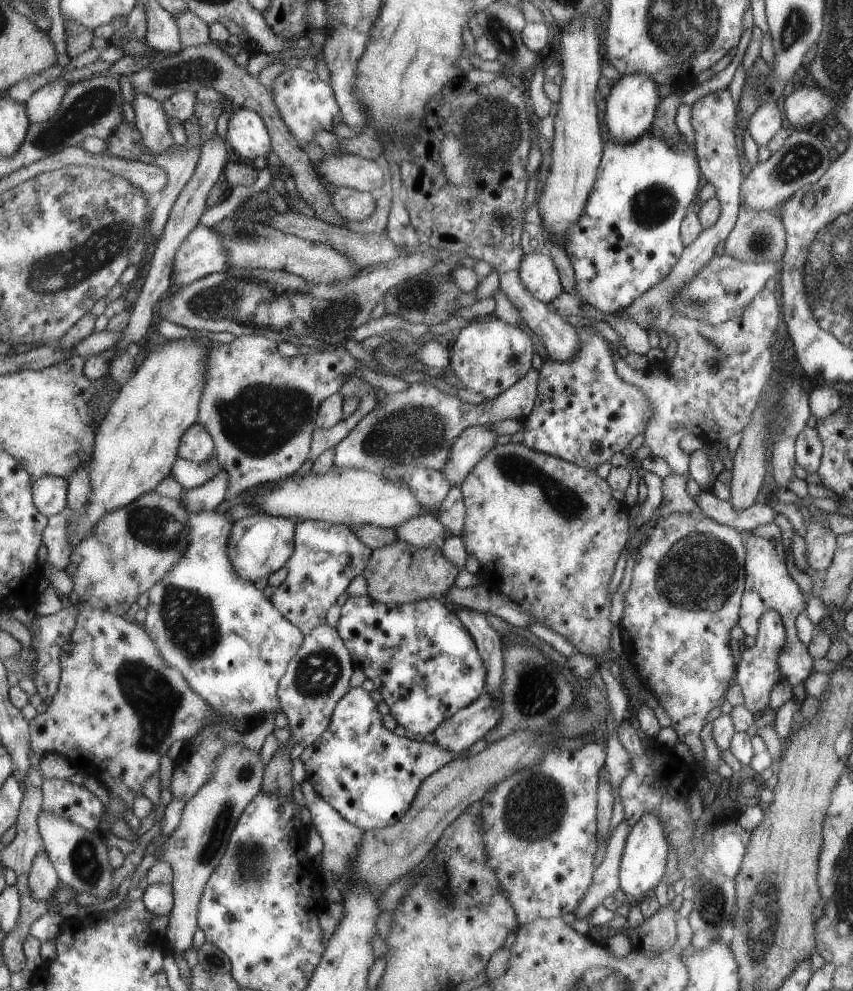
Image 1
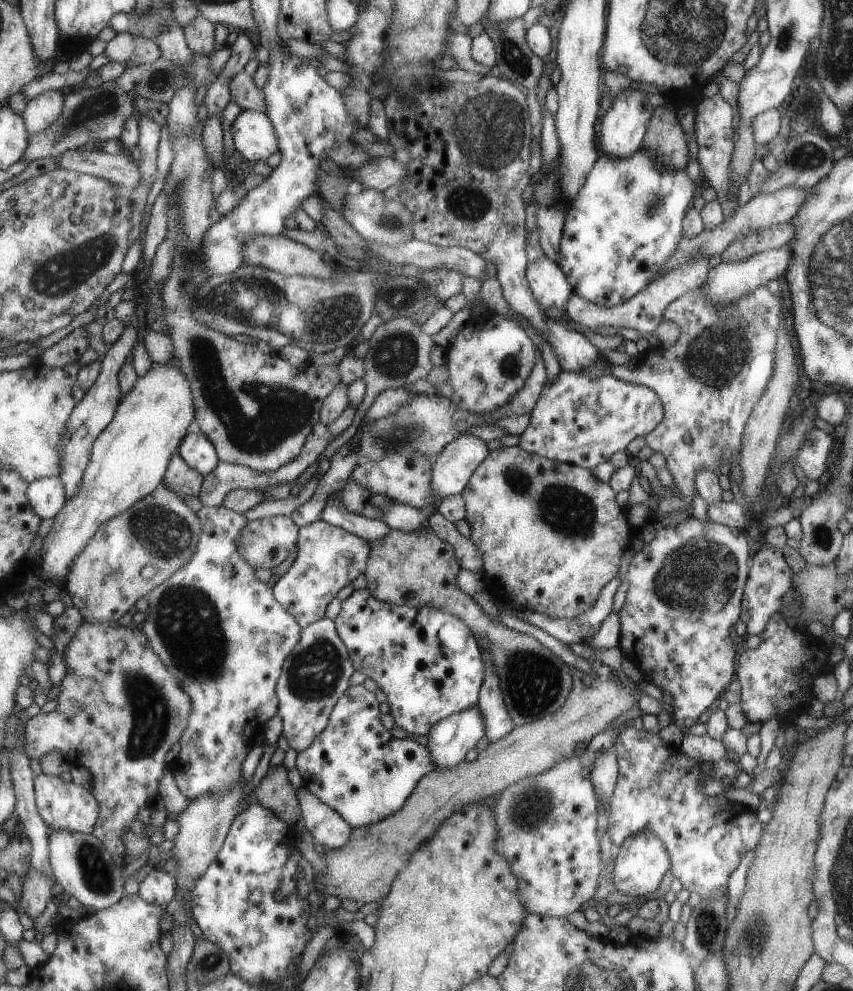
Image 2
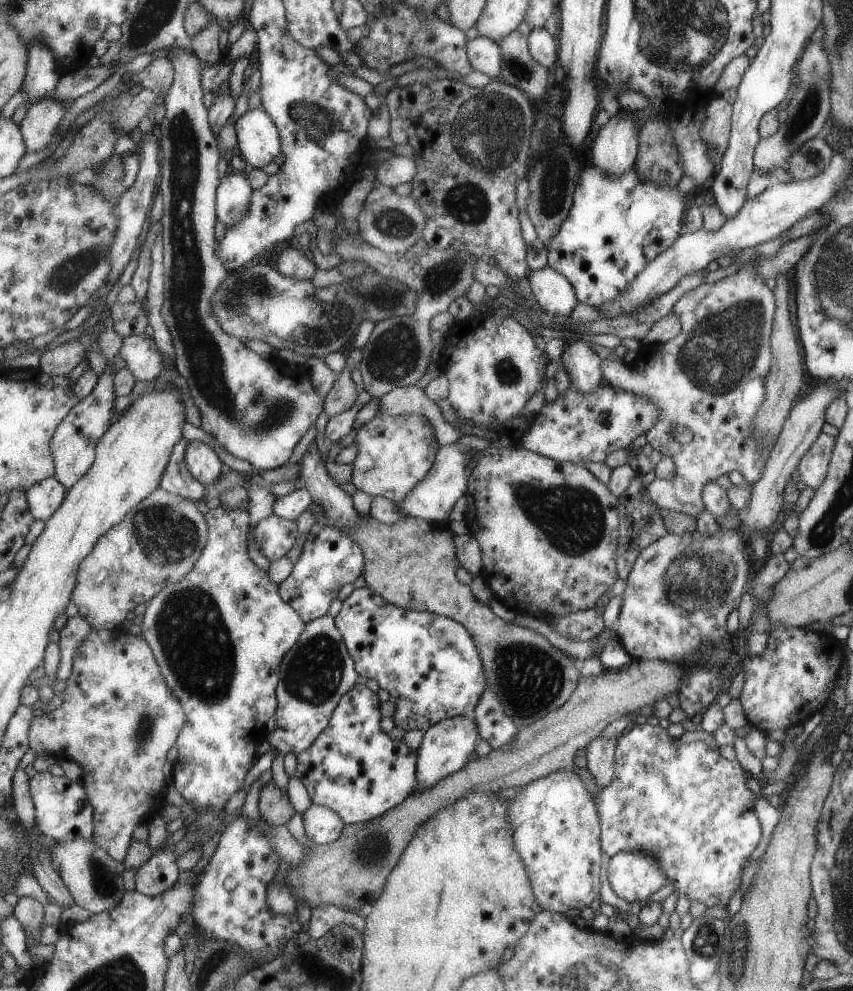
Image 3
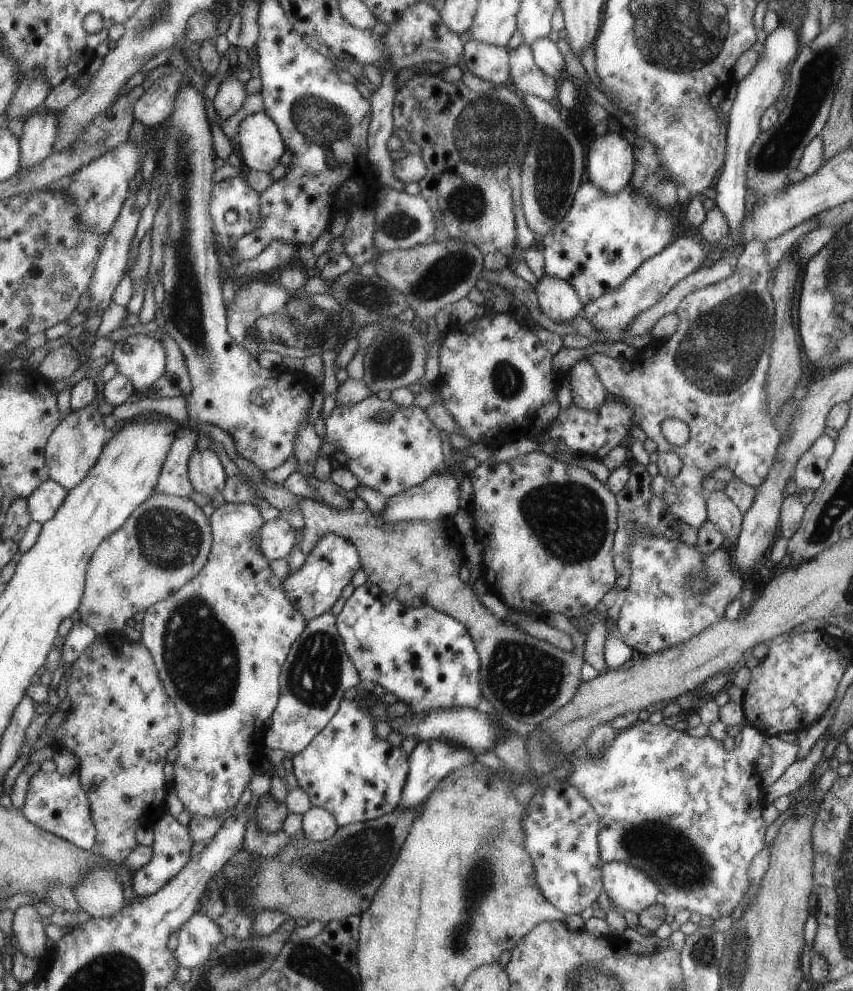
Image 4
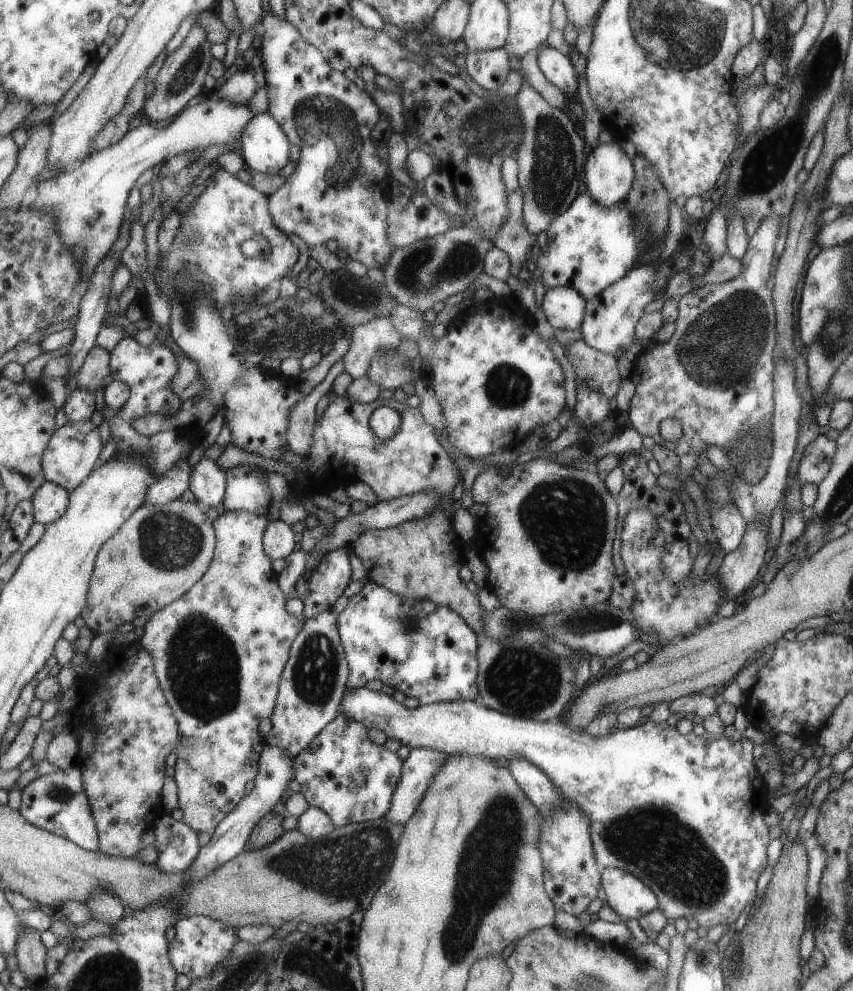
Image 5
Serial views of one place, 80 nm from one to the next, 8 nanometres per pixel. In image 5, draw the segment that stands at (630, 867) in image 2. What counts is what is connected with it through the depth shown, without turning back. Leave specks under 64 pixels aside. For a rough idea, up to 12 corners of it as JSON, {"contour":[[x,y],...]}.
{"contour":[[607,867],[602,886],[611,910],[642,917],[657,895],[634,874]]}

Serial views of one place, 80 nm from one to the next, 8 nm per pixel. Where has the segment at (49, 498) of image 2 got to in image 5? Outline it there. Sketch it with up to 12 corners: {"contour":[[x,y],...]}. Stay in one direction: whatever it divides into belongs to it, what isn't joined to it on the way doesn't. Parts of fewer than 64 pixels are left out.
{"contour":[[46,480],[32,501],[36,522],[67,512],[70,492]]}

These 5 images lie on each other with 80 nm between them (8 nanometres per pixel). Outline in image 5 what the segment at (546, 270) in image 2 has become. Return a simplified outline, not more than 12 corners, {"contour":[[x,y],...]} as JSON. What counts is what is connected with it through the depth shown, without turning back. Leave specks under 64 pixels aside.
{"contour":[[547,288],[540,310],[557,330],[579,330],[588,300]]}

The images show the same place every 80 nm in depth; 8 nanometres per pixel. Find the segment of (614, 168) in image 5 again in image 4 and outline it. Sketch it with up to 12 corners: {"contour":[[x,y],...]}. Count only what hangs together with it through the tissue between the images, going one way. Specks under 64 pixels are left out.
{"contour":[[606,131],[588,148],[587,178],[608,193],[629,186],[633,145]]}

